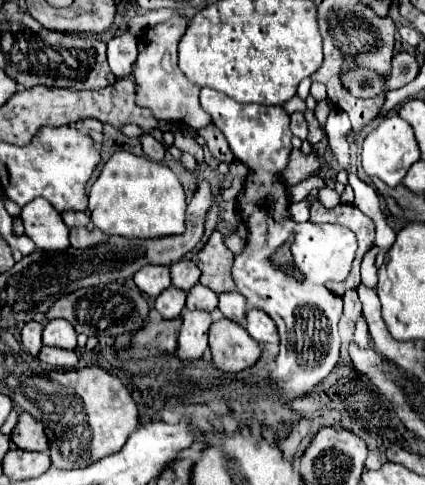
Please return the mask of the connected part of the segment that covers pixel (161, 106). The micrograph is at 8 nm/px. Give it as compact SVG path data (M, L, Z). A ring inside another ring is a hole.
M169 19L165 23L159 23L157 27L145 31L139 37L139 41L137 41L139 55L137 55L135 71L133 71L135 83L137 83L137 99L135 99L135 103L139 107L151 109L151 113L159 121L181 123L185 127L201 129L201 127L207 127L211 123L211 117L199 105L201 87L193 85L179 69L165 71L165 69L171 69L171 59L177 61L177 45L179 45L185 29L187 29L187 23L183 19ZM167 51L171 53L171 59L169 59L169 55L165 55ZM161 59L163 59L163 63L161 63Z

